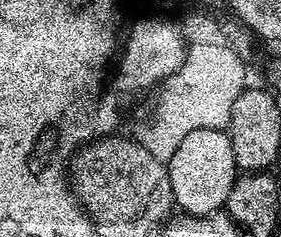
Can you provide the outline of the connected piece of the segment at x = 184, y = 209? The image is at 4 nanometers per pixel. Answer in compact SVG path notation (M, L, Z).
M200 129L191 131L179 143L175 155L167 163L173 204L182 214L191 217L210 217L225 209L233 185L239 176L235 163L235 151L231 151L231 139L224 129Z

